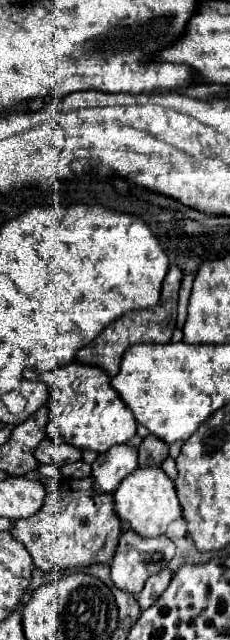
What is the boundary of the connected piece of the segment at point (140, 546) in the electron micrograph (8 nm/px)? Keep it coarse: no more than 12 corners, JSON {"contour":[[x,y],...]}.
{"contour":[[122,533],[112,581],[138,595],[166,569],[174,543],[166,535]]}

